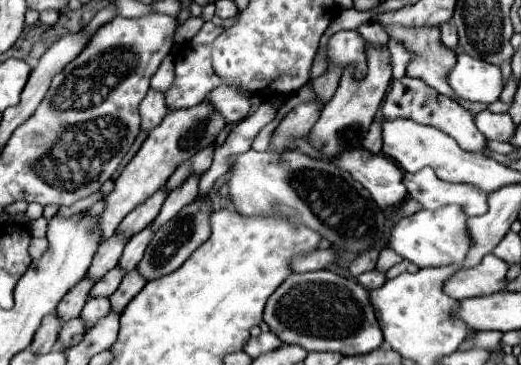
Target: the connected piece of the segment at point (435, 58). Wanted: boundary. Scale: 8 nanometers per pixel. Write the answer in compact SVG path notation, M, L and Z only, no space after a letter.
M385 28L385 30L389 32L391 38L403 42L411 52L415 52L417 58L411 60L409 66L407 66L407 76L409 76L409 78L419 78L419 80L423 80L425 84L429 84L429 86L435 88L437 92L441 92L441 94L453 98L455 102L459 102L459 104L461 104L463 108L467 108L467 110L473 108L473 110L471 110L473 114L483 112L483 110L487 108L487 106L481 104L481 102L469 102L469 100L459 98L459 96L453 92L453 88L449 86L447 76L449 76L449 72L453 70L453 66L457 64L457 58L455 58L455 54L453 54L449 48L441 46L441 38L439 38L439 30L437 30L437 28L417 28L417 32L413 32L413 28Z

